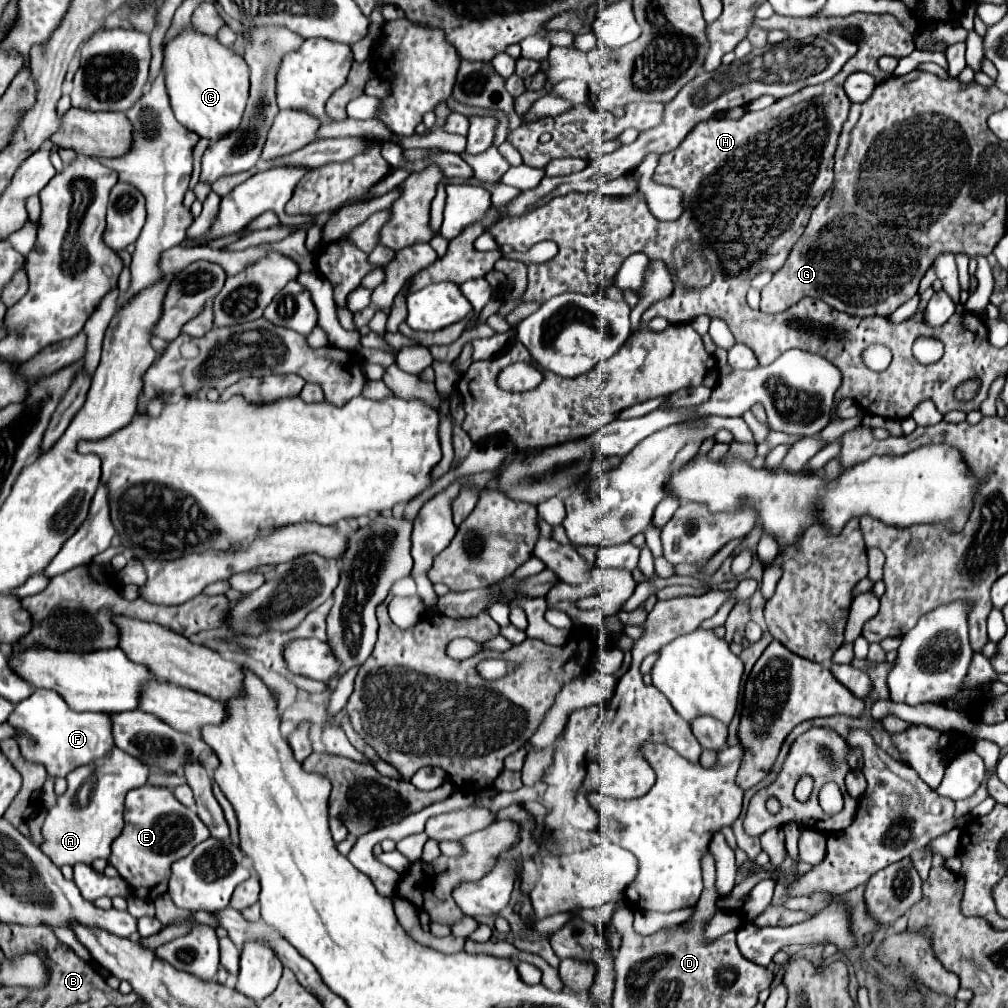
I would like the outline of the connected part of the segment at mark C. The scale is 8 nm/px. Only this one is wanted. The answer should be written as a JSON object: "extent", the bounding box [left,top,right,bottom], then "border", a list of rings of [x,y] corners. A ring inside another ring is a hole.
{"extent":[163,28,249,140],"border":[[[183,28],[163,48],[165,86],[175,118],[201,138],[217,140],[237,130],[249,96],[249,68],[243,56],[217,42],[215,36]]]}

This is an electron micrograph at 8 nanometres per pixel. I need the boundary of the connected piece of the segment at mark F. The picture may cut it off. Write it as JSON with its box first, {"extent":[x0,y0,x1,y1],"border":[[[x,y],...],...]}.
{"extent":[7,690,113,776],"border":[[[35,690],[27,700],[15,706],[7,722],[19,730],[25,730],[35,740],[35,744],[31,744],[25,736],[17,738],[21,754],[31,762],[43,764],[51,776],[67,776],[77,766],[89,764],[113,748],[111,720],[107,714],[75,712],[53,690]]]}

